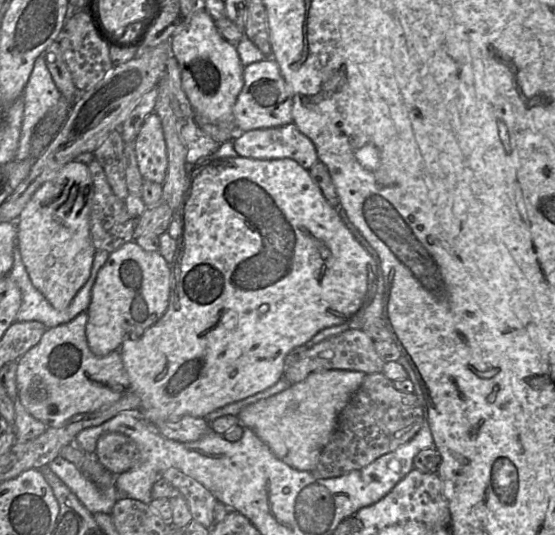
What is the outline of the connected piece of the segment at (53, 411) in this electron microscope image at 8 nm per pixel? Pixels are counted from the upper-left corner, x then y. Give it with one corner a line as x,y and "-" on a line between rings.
84,311
68,323
47,329
38,344
17,361
17,397
27,412
47,428
59,427
75,415
108,406
129,390
129,378
119,350
104,357
97,357
90,351
85,334
87,321
88,314

